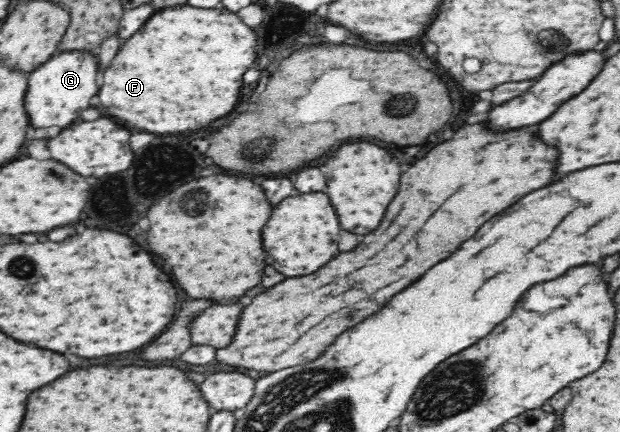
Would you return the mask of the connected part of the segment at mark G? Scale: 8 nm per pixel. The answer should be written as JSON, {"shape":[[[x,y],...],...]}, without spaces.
{"shape":[[[64,50],[65,52],[57,52],[56,54],[50,56],[44,64],[40,64],[33,71],[28,74],[29,83],[28,89],[26,91],[26,112],[28,112],[28,116],[30,116],[30,124],[34,126],[34,128],[50,128],[50,126],[60,126],[60,128],[68,128],[74,120],[78,120],[80,118],[80,114],[86,110],[86,108],[90,108],[90,98],[94,96],[94,94],[98,94],[98,84],[96,84],[96,76],[102,76],[102,74],[98,74],[98,64],[99,58],[95,53],[92,53],[90,50]]]}

